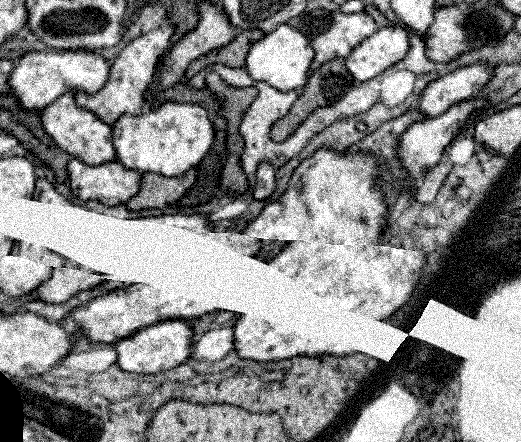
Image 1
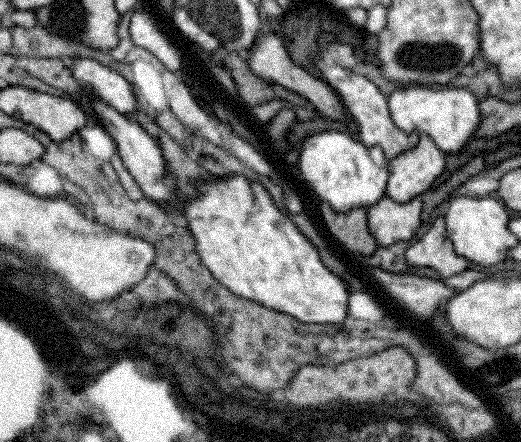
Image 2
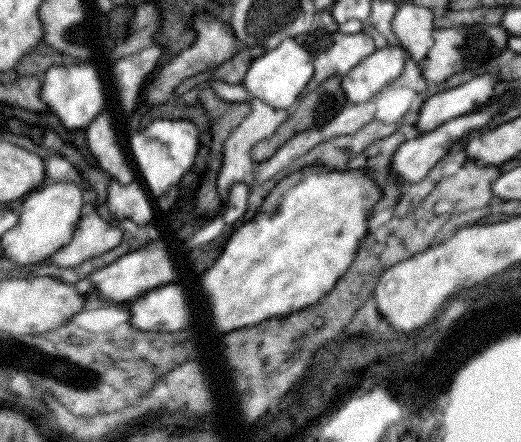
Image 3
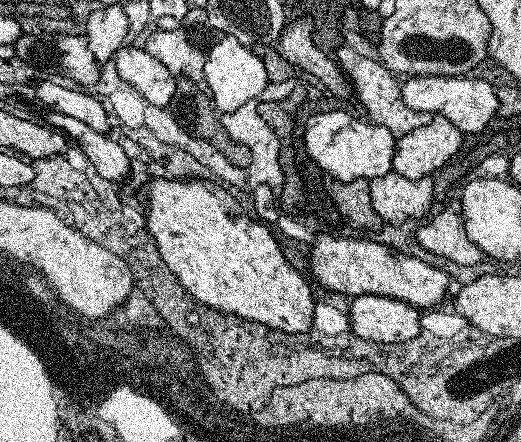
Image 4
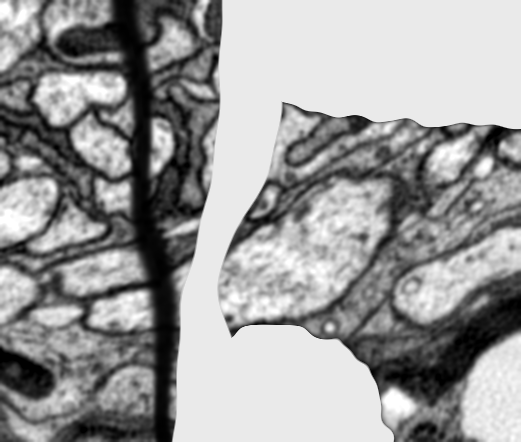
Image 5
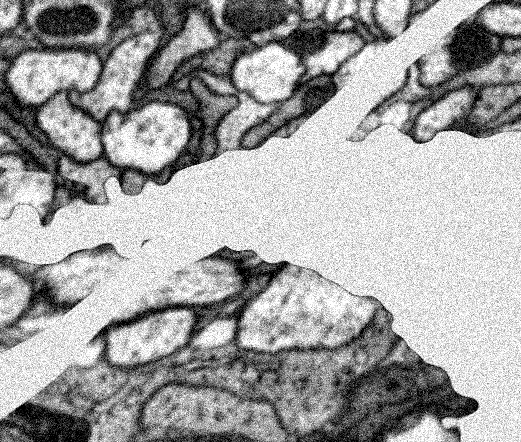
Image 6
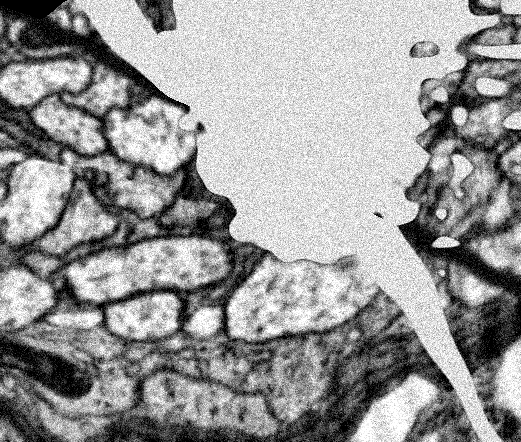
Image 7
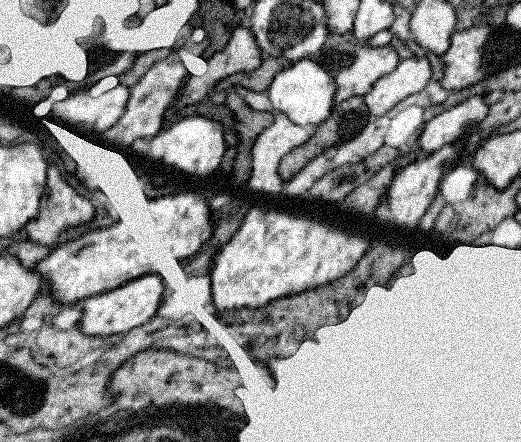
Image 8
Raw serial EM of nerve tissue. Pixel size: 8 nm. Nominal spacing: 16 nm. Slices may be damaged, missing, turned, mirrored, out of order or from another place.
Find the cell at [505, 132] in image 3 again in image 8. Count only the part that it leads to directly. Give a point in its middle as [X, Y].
[501, 159]

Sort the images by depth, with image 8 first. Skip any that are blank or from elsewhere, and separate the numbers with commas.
8, 2, 6, 7, 1, 5, 4, 3

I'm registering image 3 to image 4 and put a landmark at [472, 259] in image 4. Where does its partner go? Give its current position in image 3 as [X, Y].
[62, 262]

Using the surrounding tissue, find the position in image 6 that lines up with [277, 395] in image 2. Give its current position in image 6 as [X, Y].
[291, 436]

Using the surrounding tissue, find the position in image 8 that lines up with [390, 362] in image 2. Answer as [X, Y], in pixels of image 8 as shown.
[149, 365]

